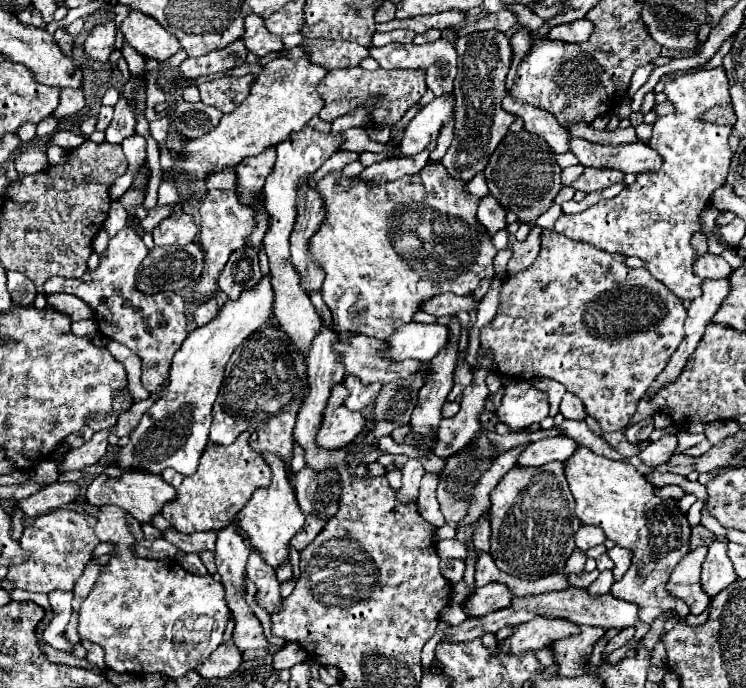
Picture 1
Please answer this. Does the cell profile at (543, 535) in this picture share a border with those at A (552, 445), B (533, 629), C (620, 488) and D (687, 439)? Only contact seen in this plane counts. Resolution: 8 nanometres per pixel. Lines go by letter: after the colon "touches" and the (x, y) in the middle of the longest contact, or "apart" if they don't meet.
A: touches (540, 465)
B: apart
C: touches (571, 494)
D: apart

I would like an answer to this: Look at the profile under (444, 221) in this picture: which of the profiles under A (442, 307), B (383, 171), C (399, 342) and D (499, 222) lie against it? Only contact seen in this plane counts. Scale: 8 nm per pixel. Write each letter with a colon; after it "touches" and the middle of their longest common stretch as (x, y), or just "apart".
A: touches (442, 293)
B: touches (392, 180)
C: touches (396, 329)
D: touches (479, 222)

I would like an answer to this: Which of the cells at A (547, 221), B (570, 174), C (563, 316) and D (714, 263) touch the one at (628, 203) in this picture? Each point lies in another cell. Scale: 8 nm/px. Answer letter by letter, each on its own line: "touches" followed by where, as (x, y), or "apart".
A: touches (556, 221)
B: apart
C: touches (590, 244)
D: touches (695, 273)

